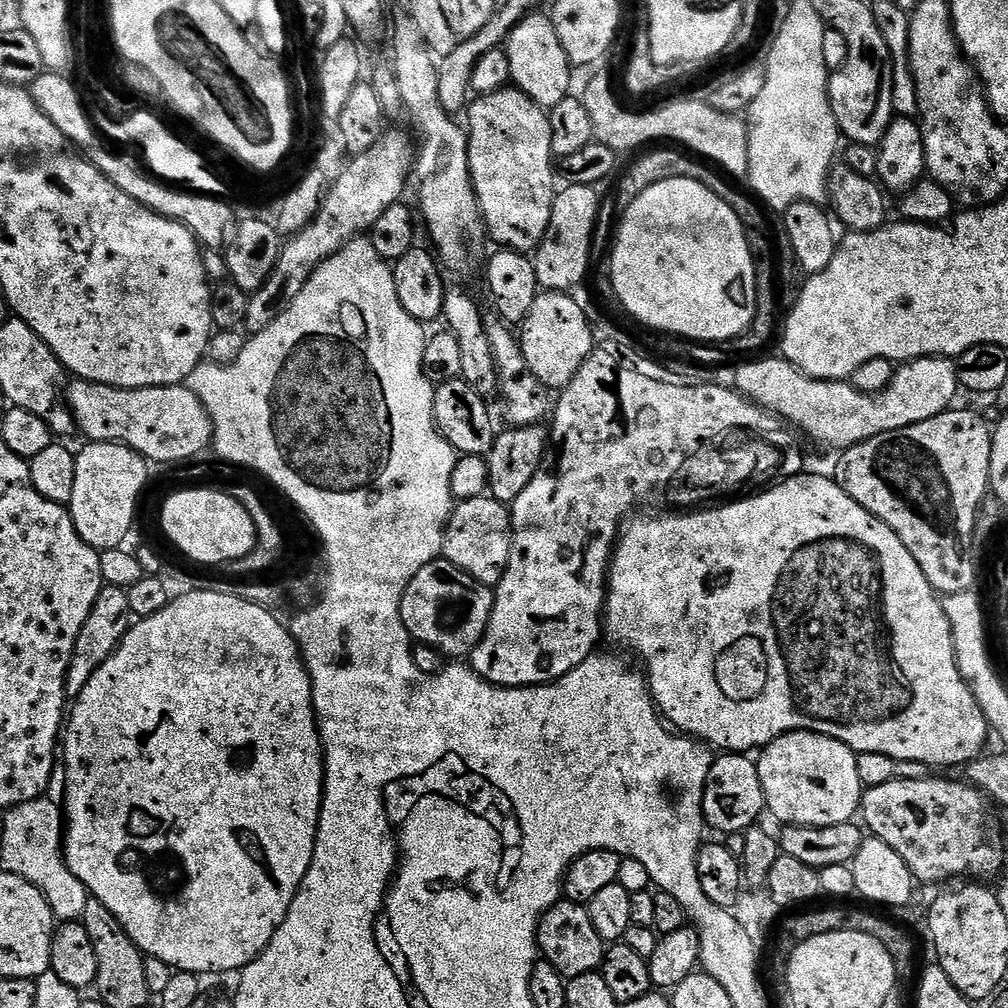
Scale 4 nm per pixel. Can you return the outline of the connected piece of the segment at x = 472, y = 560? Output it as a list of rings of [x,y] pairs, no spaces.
[[[485,494],[473,500],[461,500],[453,507],[452,517],[448,520],[448,527],[444,530],[443,559],[448,560],[458,570],[470,574],[479,584],[495,586],[504,577],[506,566],[510,562],[510,550],[512,549],[512,518],[509,509],[491,496]]]

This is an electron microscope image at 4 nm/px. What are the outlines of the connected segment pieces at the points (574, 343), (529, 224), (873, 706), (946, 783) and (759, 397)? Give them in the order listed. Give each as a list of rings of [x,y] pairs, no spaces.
[[[541,291],[518,332],[526,366],[530,366],[534,378],[549,390],[563,390],[594,350],[585,305],[580,305],[574,297],[567,292]]]
[[[505,86],[499,88],[497,92],[491,92],[485,96],[476,96],[467,105],[468,120],[466,119],[466,131],[468,134],[468,161],[470,162],[470,174],[472,175],[472,185],[476,191],[476,201],[480,204],[480,213],[484,216],[484,227],[490,240],[504,250],[514,252],[531,253],[540,247],[544,240],[546,230],[550,226],[550,214],[552,213],[552,202],[554,199],[554,187],[552,188],[552,172],[554,176],[554,157],[550,146],[550,122],[548,112],[534,103],[525,92],[520,91],[515,86]]]
[[[808,475],[791,476],[790,479],[782,480],[767,490],[761,490],[747,498],[737,499],[735,502],[725,503],[728,504],[725,508],[712,506],[709,507],[712,508],[709,512],[693,511],[696,512],[693,516],[633,515],[623,525],[612,554],[612,562],[608,565],[608,590],[604,598],[604,619],[602,621],[603,635],[607,639],[609,636],[616,644],[629,644],[640,655],[640,660],[644,663],[642,672],[648,682],[648,691],[651,692],[652,701],[655,702],[661,717],[673,729],[679,730],[683,735],[691,736],[694,740],[699,740],[702,744],[709,745],[721,753],[748,754],[753,751],[751,748],[756,748],[755,750],[767,748],[770,742],[774,742],[779,736],[784,736],[788,732],[817,732],[850,746],[852,751],[857,754],[861,752],[886,754],[897,762],[909,760],[912,764],[925,764],[928,768],[956,768],[959,764],[971,765],[972,761],[979,759],[985,751],[983,750],[984,743],[987,742],[988,736],[990,737],[990,729],[988,720],[984,716],[983,710],[980,709],[980,703],[976,700],[976,695],[972,693],[972,689],[968,687],[968,683],[964,681],[964,676],[960,673],[960,667],[956,661],[956,643],[952,637],[952,623],[946,618],[944,605],[938,599],[938,593],[930,586],[926,574],[922,574],[922,566],[918,566],[918,562],[914,562],[910,550],[906,550],[906,546],[902,546],[902,538],[898,538],[898,534],[894,534],[894,530],[890,530],[890,526],[886,526],[886,522],[882,522],[874,514],[870,514],[870,510],[858,506],[858,502],[854,502],[854,498],[850,498],[850,494],[846,494],[846,490],[842,490],[842,486],[836,483],[835,479],[828,477],[827,480],[824,476]]]
[[[897,778],[886,782],[886,786],[874,786],[873,788],[867,789],[867,791],[863,793],[860,801],[859,815],[861,817],[864,816],[864,820],[862,819],[863,827],[867,829],[875,839],[886,842],[886,846],[890,846],[890,850],[896,851],[898,858],[902,858],[902,862],[906,862],[906,866],[912,871],[913,877],[915,877],[919,883],[921,880],[924,884],[941,883],[940,885],[943,885],[945,882],[952,882],[957,878],[968,877],[979,878],[981,881],[988,882],[991,876],[997,875],[996,877],[999,877],[1001,875],[999,872],[1004,868],[1004,836],[1000,833],[1000,824],[996,821],[995,814],[988,809],[988,804],[990,805],[989,797],[979,788],[973,787],[972,784],[968,782],[959,784],[956,780],[903,780],[903,778]]]
[[[923,356],[923,358],[920,360],[909,360],[907,362],[901,363],[899,367],[893,371],[892,381],[887,384],[881,392],[877,392],[875,394],[870,392],[860,392],[852,385],[851,382],[845,382],[843,380],[815,380],[814,378],[807,376],[805,372],[799,372],[789,360],[785,360],[783,358],[777,358],[777,360],[756,359],[760,358],[749,359],[747,362],[744,362],[749,362],[749,364],[744,364],[742,366],[739,365],[739,367],[736,368],[736,383],[734,385],[736,391],[739,392],[741,396],[747,396],[753,404],[758,405],[760,408],[764,409],[764,411],[771,412],[773,416],[779,416],[785,424],[791,426],[797,433],[803,434],[805,437],[808,435],[814,443],[821,444],[821,446],[824,448],[836,448],[835,450],[853,448],[854,445],[866,442],[875,436],[890,434],[894,430],[902,430],[906,426],[917,424],[918,422],[926,422],[926,418],[934,418],[938,414],[949,411],[949,409],[951,409],[953,405],[957,403],[956,392],[959,393],[961,391],[960,379],[956,373],[956,365],[951,359],[949,359],[949,357],[946,356]]]

